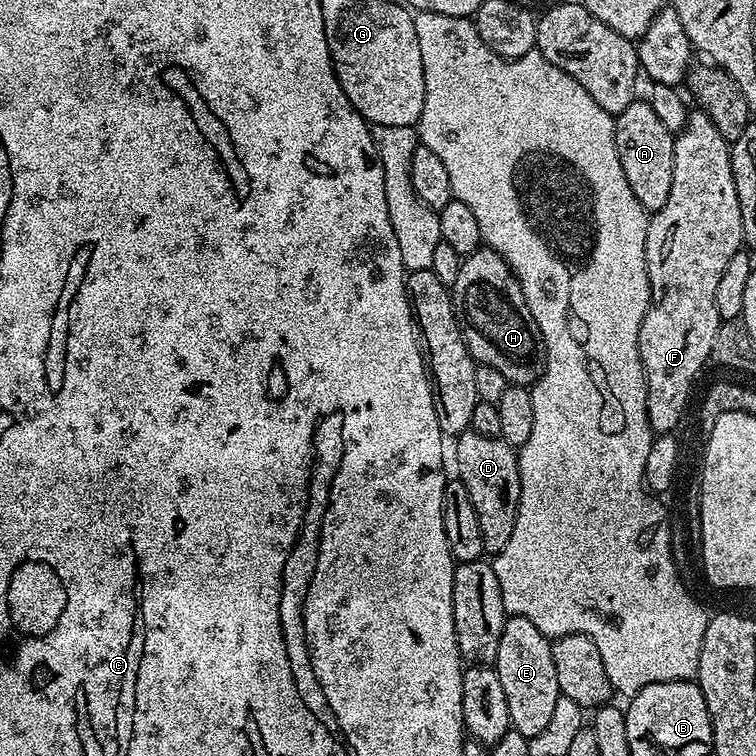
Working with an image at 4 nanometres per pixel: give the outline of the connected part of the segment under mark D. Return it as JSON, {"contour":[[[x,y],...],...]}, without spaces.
{"contour":[[[466,431],[455,437],[456,472],[455,475],[466,486],[470,493],[470,502],[474,502],[474,510],[478,514],[478,526],[482,526],[482,542],[485,553],[495,554],[510,542],[510,534],[514,534],[514,522],[518,518],[518,502],[520,501],[520,461],[517,449],[509,446],[505,440],[495,436],[483,436],[474,431]]]}

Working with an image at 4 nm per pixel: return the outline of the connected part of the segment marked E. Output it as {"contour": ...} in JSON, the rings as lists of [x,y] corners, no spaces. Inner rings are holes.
{"contour":[[[508,616],[502,626],[494,669],[506,693],[506,706],[510,706],[511,729],[524,737],[539,734],[546,727],[561,696],[551,654],[552,643],[534,622],[521,616]]]}

